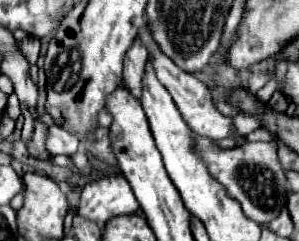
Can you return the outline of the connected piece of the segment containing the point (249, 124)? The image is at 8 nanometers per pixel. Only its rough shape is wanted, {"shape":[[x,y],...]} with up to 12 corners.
{"shape":[[234,116],[234,128],[242,136],[260,126],[258,118]]}

